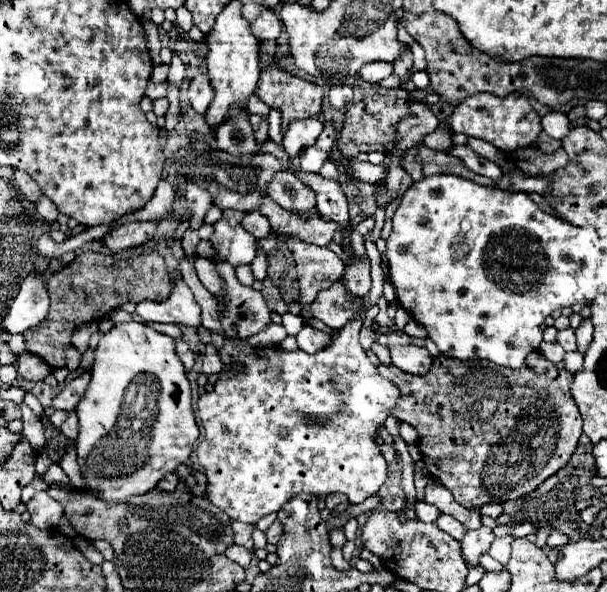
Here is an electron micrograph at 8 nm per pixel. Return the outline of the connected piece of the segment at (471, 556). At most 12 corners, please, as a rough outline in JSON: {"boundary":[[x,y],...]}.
{"boundary":[[480,526],[460,540],[464,560],[476,566],[488,552],[492,528]]}

